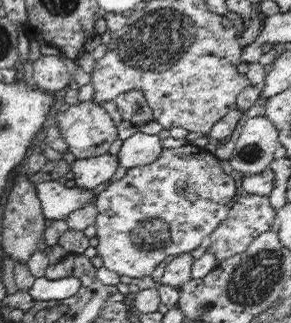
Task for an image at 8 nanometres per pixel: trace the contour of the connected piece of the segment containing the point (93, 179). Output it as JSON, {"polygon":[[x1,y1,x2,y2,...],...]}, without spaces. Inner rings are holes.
{"polygon":[[100,155,99,157,92,157,89,159,75,160,71,166,74,180,71,184,81,188,81,190,93,190,97,185,105,181,109,181,113,177,118,168,116,155]]}

